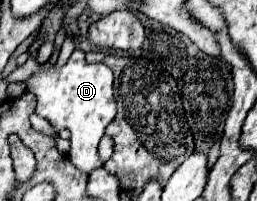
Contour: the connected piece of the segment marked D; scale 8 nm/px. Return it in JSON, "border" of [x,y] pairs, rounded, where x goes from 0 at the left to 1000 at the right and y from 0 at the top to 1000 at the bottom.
{"border":[[[292,249],[245,338],[175,338],[105,398],[105,448],[144,488],[144,567],[198,607],[198,627],[237,657],[261,637],[276,657],[276,806],[331,866],[385,836],[377,716],[409,667],[416,617],[447,587],[440,498],[440,358],[409,318],[339,318],[331,269]]]}

